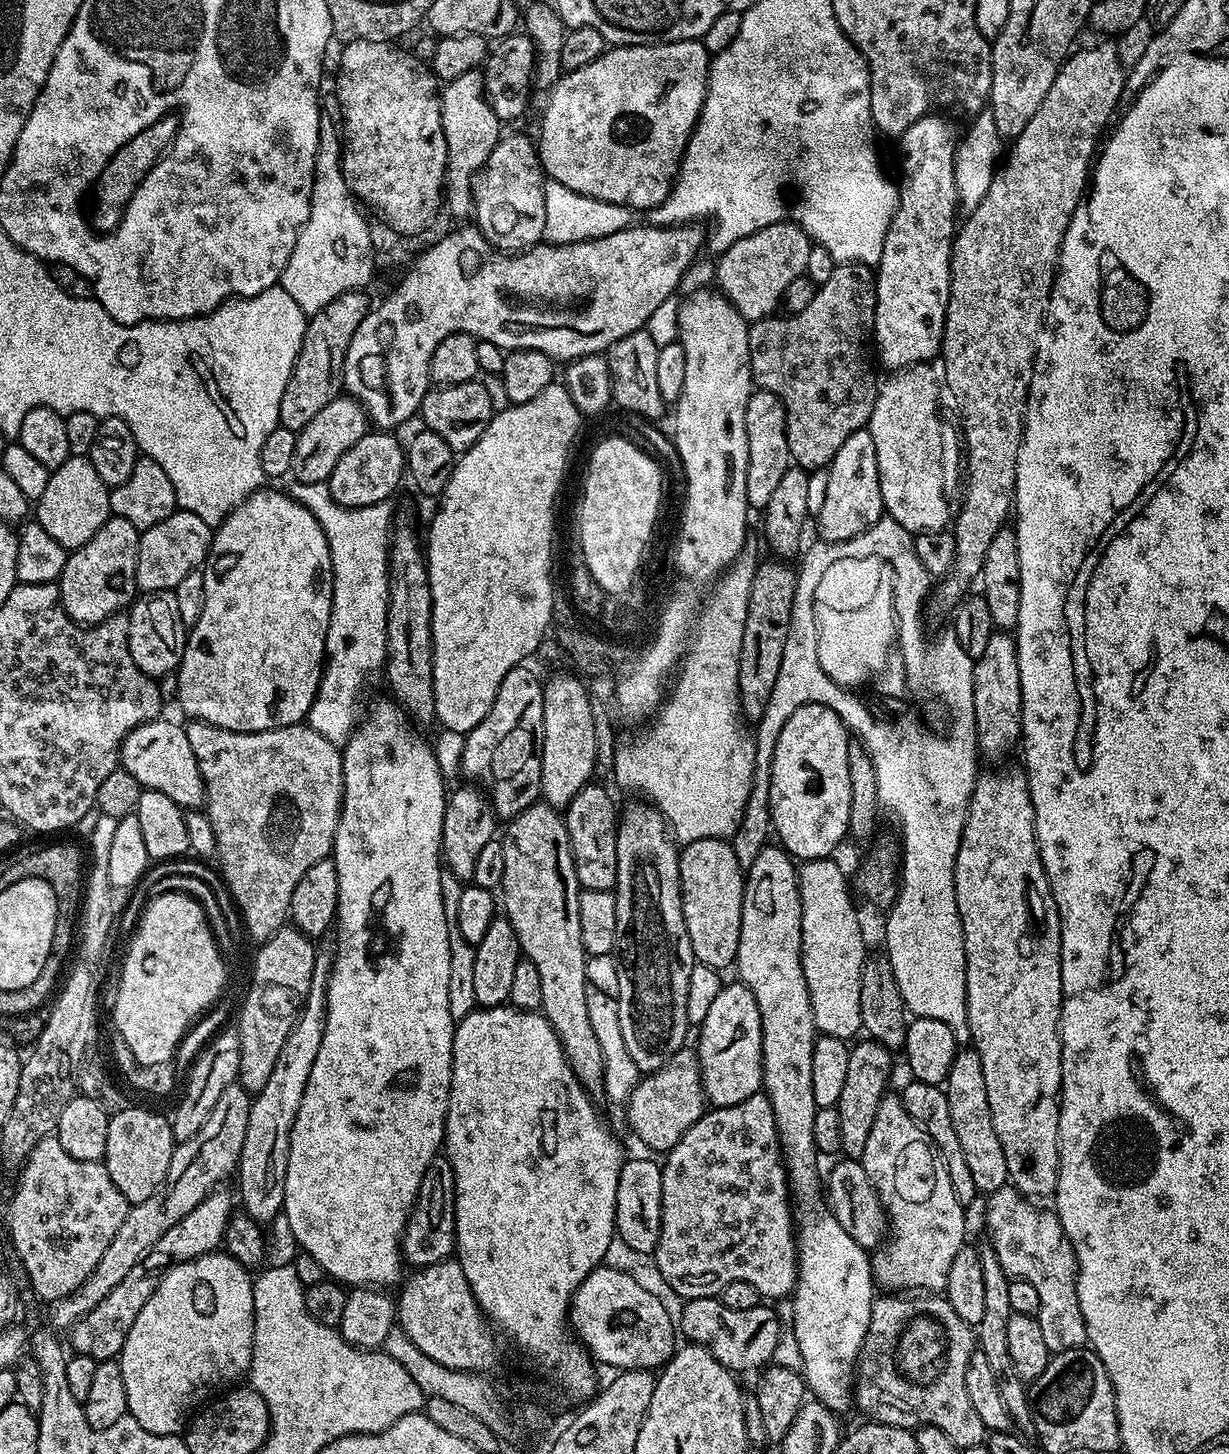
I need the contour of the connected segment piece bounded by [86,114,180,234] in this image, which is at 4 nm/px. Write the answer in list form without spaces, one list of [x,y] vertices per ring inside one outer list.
[[[169,114],[158,118],[158,122],[150,122],[150,126],[146,126],[146,130],[138,130],[138,134],[134,134],[134,138],[130,138],[108,159],[106,166],[98,174],[96,183],[92,185],[90,195],[86,200],[86,219],[88,227],[93,232],[107,234],[119,226],[134,190],[138,190],[142,178],[146,178],[146,174],[150,174],[152,167],[171,148],[179,129],[179,115]]]

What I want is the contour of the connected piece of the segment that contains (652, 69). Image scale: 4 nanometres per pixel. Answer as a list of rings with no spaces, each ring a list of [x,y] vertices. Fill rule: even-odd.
[[[679,40],[669,44],[621,44],[609,47],[601,56],[594,58],[590,66],[582,66],[573,72],[564,72],[560,80],[547,93],[548,105],[544,108],[544,117],[540,120],[540,140],[538,136],[538,151],[540,167],[544,169],[547,179],[562,182],[570,190],[583,196],[589,196],[602,202],[623,204],[633,210],[657,208],[672,190],[672,185],[680,170],[680,160],[692,137],[693,130],[700,117],[700,111],[708,89],[708,66],[710,53],[705,50],[700,40]]]

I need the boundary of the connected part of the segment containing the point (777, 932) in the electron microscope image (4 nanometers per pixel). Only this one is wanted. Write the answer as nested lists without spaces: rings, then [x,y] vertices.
[[[764,846],[761,853],[758,854],[758,858],[754,859],[754,864],[747,868],[744,881],[744,901],[741,903],[741,934],[738,937],[734,971],[736,970],[737,974],[740,975],[737,976],[739,983],[744,984],[750,990],[750,994],[754,994],[754,1002],[758,1002],[758,1014],[762,1018],[762,1066],[764,1067],[762,1091],[765,1096],[770,1098],[770,1106],[774,1110],[774,1122],[780,1135],[780,1150],[784,1153],[784,1171],[788,1174],[788,1190],[791,1199],[794,1201],[794,1220],[798,1225],[796,1228],[796,1286],[790,1297],[790,1303],[792,1303],[790,1331],[798,1338],[798,1350],[802,1350],[802,1375],[807,1391],[815,1399],[821,1400],[832,1412],[843,1414],[848,1407],[851,1409],[854,1404],[854,1381],[858,1375],[858,1361],[860,1359],[860,1351],[864,1345],[864,1339],[866,1338],[866,1330],[870,1326],[870,1314],[872,1313],[872,1301],[874,1299],[874,1291],[872,1292],[874,1281],[872,1279],[872,1261],[869,1253],[862,1246],[858,1246],[858,1242],[854,1242],[854,1238],[850,1238],[850,1234],[846,1234],[846,1230],[842,1230],[842,1226],[838,1226],[838,1222],[832,1217],[832,1212],[829,1210],[825,1197],[822,1195],[822,1168],[820,1172],[819,1166],[816,1165],[818,1153],[814,1146],[814,1114],[817,1107],[814,1100],[813,1059],[818,1033],[814,1022],[814,1010],[810,1006],[810,990],[806,986],[806,974],[802,970],[802,962],[800,961],[800,951],[802,950],[802,902],[798,894],[797,871],[798,868],[794,863],[793,857],[789,856],[779,846],[773,846],[773,848]]]

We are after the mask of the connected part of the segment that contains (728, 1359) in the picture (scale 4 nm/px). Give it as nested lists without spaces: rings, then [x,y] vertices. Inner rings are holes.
[[[715,1296],[694,1298],[688,1300],[685,1305],[685,1308],[680,1312],[680,1316],[678,1312],[679,1335],[685,1341],[702,1346],[710,1354],[714,1354],[714,1358],[718,1358],[718,1362],[722,1362],[722,1366],[726,1366],[729,1372],[741,1374],[740,1372],[754,1371],[753,1373],[755,1373],[757,1370],[772,1364],[772,1355],[778,1347],[778,1338],[782,1331],[780,1316],[774,1309],[767,1308],[761,1303],[754,1306],[754,1310],[730,1310],[730,1306],[726,1306]]]

